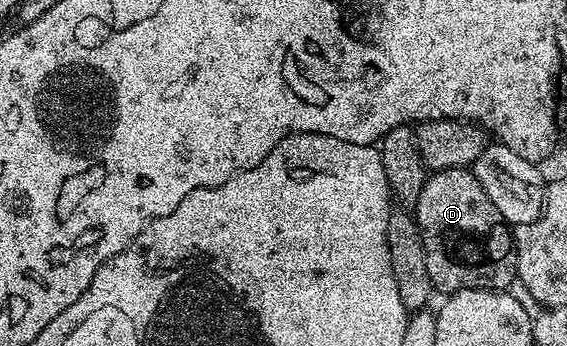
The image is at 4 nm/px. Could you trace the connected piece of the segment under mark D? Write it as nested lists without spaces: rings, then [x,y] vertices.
[[[471,168],[435,170],[435,172],[425,180],[424,186],[422,187],[422,195],[418,195],[414,206],[414,216],[416,226],[418,226],[420,234],[422,235],[424,254],[426,255],[426,271],[430,271],[433,290],[440,292],[441,289],[444,295],[457,293],[460,289],[499,289],[504,291],[509,288],[508,284],[514,281],[516,277],[516,246],[514,244],[513,230],[498,211],[498,207],[494,207],[494,203],[490,203],[490,195],[486,195],[486,191],[482,191],[482,183],[478,183],[478,179],[473,175]]]

